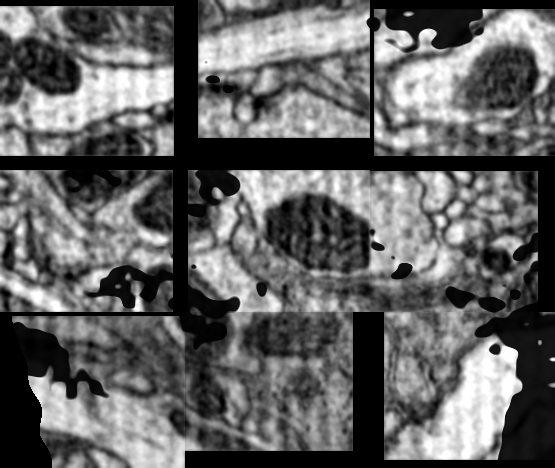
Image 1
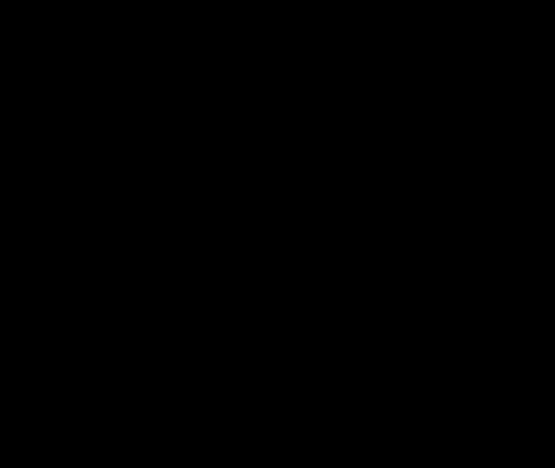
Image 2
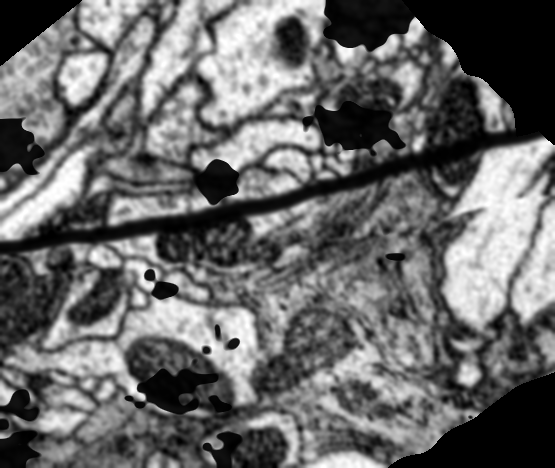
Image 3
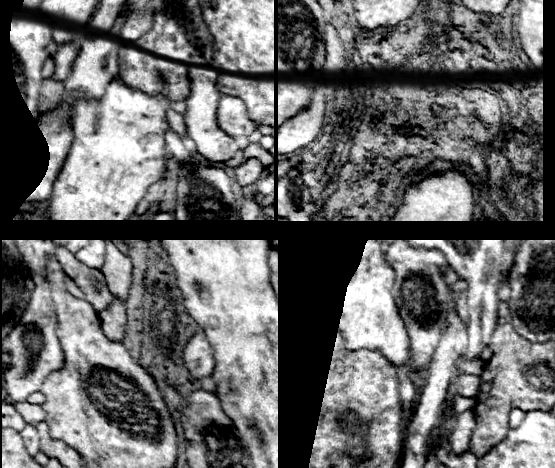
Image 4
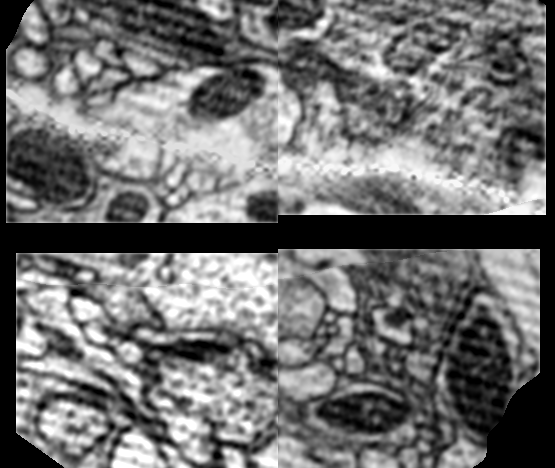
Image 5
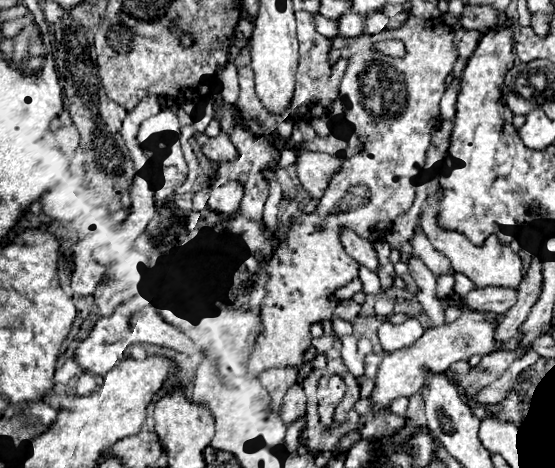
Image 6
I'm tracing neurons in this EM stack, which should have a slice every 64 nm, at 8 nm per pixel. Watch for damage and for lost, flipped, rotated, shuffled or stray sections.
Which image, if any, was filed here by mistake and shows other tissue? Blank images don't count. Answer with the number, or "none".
6

